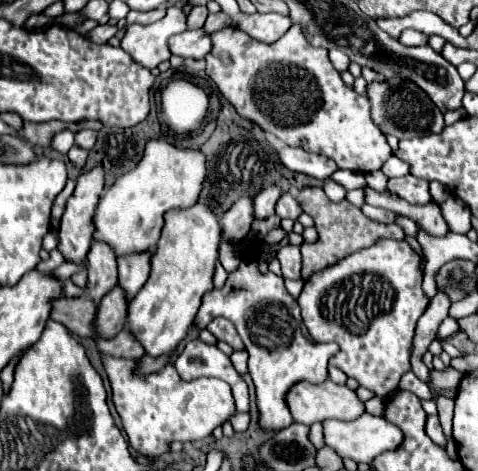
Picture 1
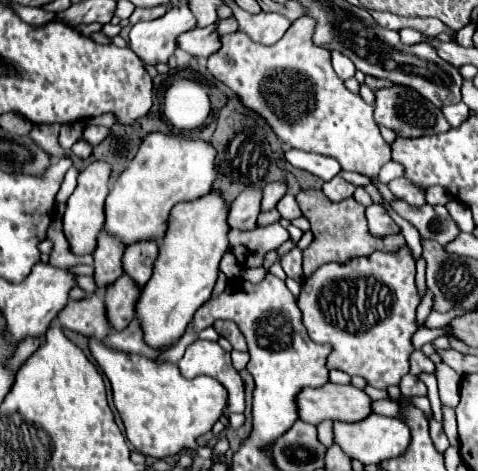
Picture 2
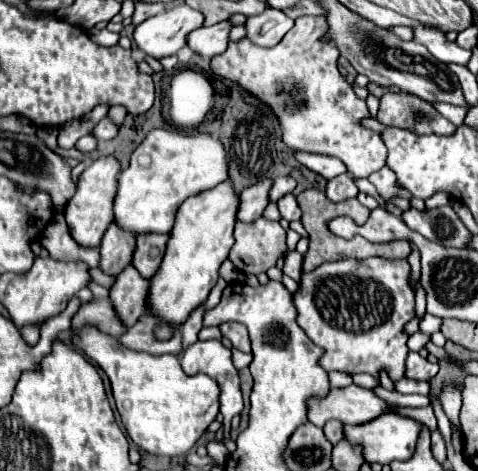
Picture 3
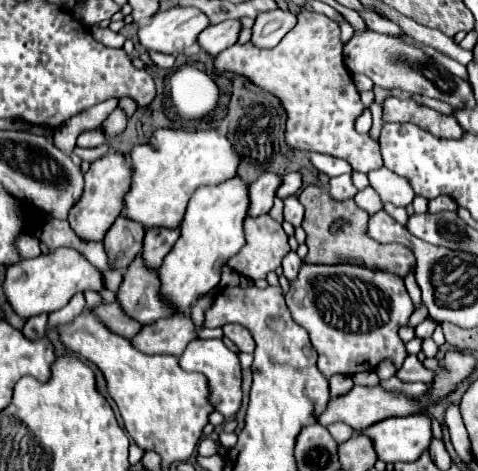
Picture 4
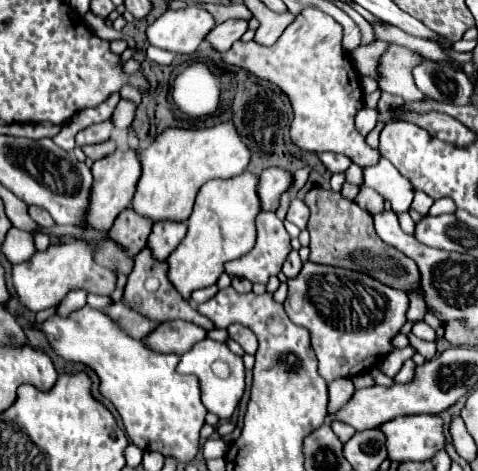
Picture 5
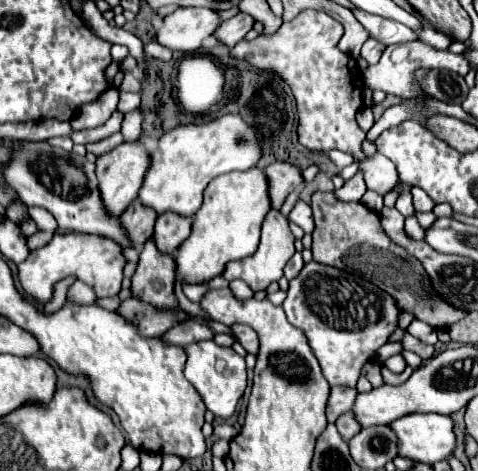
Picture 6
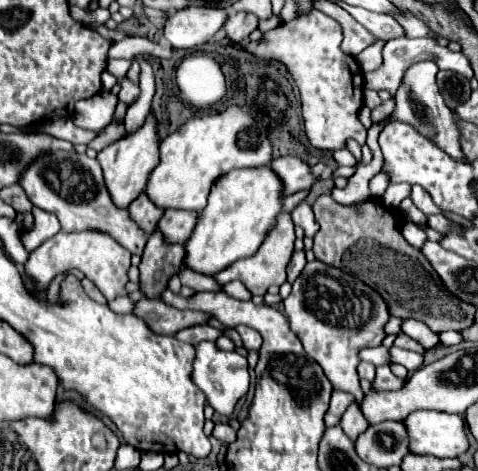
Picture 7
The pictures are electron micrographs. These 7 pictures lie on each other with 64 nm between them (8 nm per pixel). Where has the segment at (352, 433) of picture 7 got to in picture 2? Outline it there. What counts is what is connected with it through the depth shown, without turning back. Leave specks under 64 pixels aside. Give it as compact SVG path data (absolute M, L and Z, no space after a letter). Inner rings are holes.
M320 422L320 426L316 426L318 430L318 440L328 448L332 446L332 422Z

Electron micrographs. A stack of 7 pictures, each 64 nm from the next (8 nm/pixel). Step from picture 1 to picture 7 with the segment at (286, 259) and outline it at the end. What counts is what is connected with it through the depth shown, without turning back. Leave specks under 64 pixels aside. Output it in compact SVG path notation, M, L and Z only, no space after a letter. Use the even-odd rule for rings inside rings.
M304 250L294 252L292 258L290 258L290 264L288 264L288 282L294 282L298 278L298 274L304 270L304 266L306 266Z

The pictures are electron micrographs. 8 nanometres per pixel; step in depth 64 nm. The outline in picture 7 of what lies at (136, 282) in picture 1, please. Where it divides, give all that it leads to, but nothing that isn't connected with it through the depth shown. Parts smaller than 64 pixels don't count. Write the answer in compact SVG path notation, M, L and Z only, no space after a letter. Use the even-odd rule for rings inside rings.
M168 210L158 222L158 230L164 236L164 242L168 244L184 244L188 236L192 234L196 226L196 212L186 212L186 210Z

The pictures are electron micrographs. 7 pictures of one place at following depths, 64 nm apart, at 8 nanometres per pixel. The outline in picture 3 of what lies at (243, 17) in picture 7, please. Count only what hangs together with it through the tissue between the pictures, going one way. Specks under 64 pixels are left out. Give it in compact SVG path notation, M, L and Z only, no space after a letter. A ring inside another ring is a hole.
M218 22L208 28L198 28L188 34L188 48L200 54L202 58L212 58L226 50L228 46L230 22Z

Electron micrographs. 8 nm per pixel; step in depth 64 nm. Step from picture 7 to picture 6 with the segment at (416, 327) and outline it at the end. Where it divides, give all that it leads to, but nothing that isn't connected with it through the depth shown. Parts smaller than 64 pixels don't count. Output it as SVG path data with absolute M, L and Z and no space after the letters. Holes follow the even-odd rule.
M414 320L414 322L408 326L408 332L410 332L414 338L418 338L418 340L422 340L422 342L426 342L426 344L436 344L436 342L438 342L436 330L434 330L432 326L420 322L420 320Z

